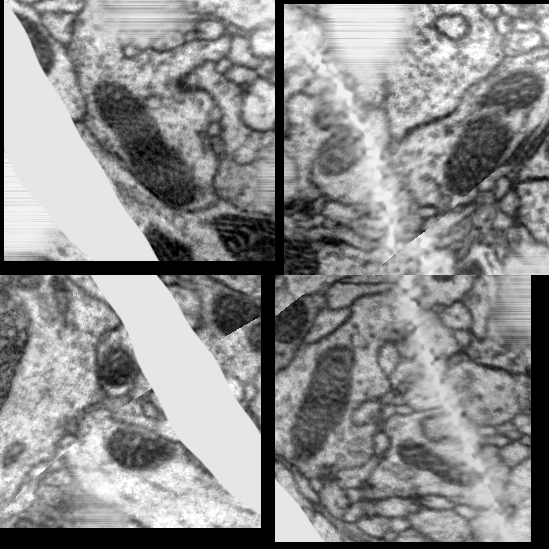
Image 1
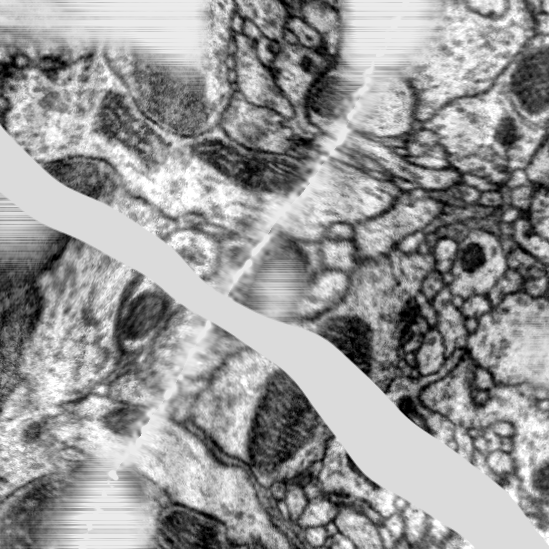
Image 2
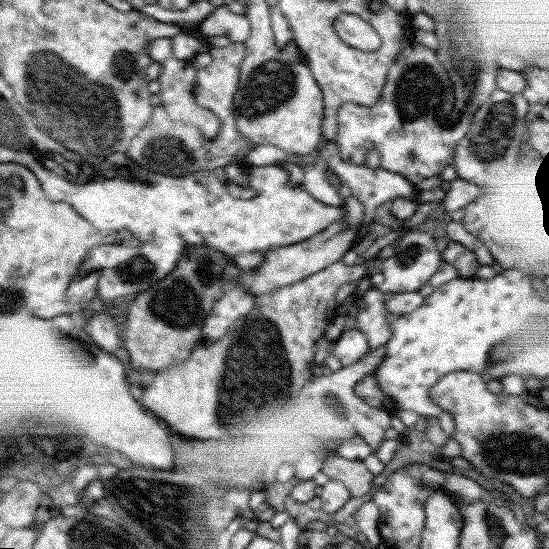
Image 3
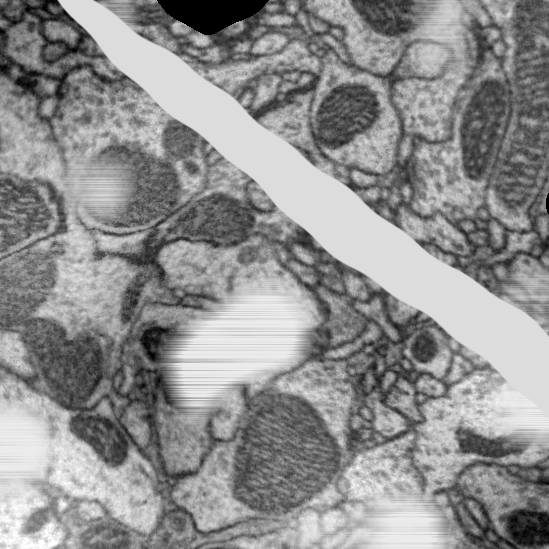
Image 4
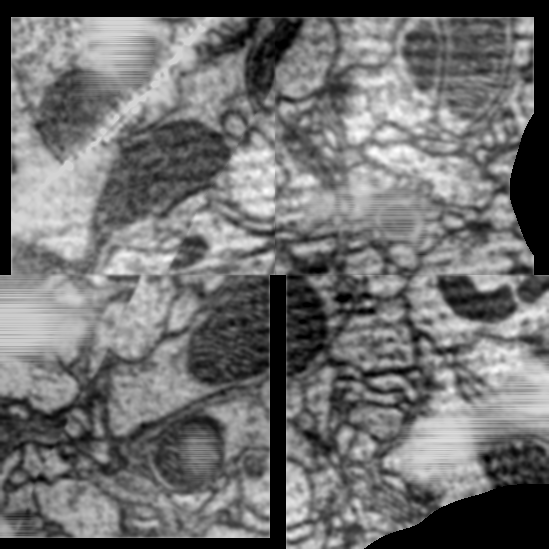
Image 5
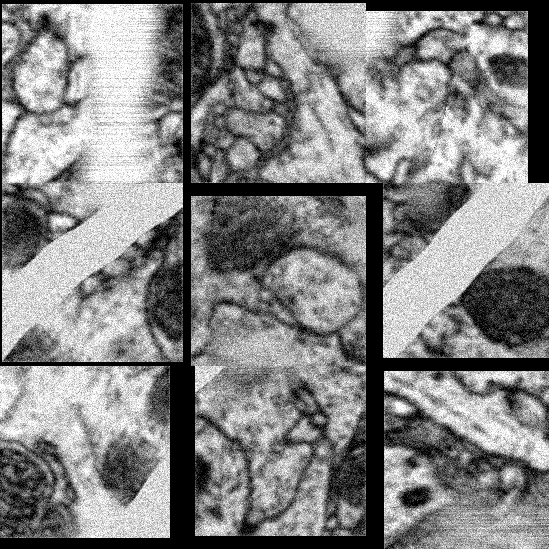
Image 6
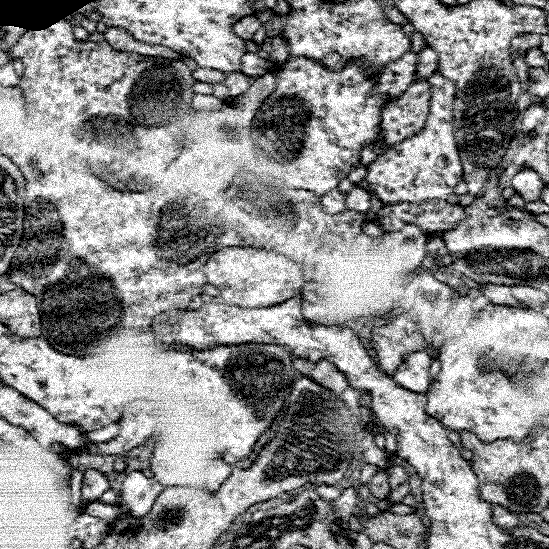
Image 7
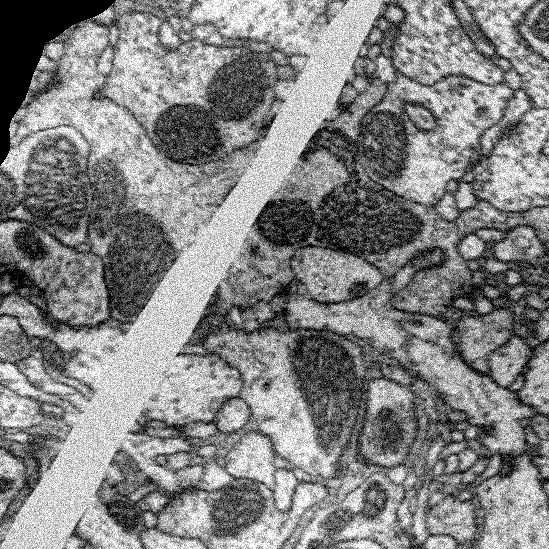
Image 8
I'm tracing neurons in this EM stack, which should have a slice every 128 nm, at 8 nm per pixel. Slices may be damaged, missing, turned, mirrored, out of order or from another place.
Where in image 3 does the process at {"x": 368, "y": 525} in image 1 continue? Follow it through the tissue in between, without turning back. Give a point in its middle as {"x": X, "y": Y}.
{"x": 306, "y": 491}

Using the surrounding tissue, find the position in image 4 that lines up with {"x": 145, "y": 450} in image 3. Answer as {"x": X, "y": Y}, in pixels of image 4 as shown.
{"x": 180, "y": 530}

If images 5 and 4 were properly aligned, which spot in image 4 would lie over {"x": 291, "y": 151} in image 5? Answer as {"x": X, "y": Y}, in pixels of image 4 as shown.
{"x": 324, "y": 268}

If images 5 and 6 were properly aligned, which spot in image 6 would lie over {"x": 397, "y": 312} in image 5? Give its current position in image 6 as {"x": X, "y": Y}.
{"x": 279, "y": 12}

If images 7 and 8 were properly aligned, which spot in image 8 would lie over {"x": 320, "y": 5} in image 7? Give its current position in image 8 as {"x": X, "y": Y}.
{"x": 419, "y": 22}

